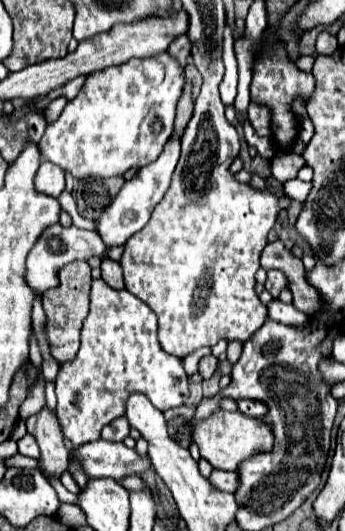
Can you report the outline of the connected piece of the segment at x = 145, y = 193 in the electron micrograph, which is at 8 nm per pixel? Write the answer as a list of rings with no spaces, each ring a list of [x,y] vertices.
[[[177,133],[171,135],[163,147],[163,153],[159,155],[159,159],[153,161],[151,165],[141,167],[131,181],[125,181],[125,185],[121,187],[117,197],[103,209],[99,219],[95,219],[95,231],[99,233],[99,237],[103,239],[107,249],[117,247],[117,245],[125,245],[131,235],[135,235],[137,231],[141,231],[147,225],[155,205],[163,199],[165,191],[169,189],[171,175],[175,171],[175,165],[179,161],[179,153],[181,153],[181,137],[183,135],[177,135]]]

